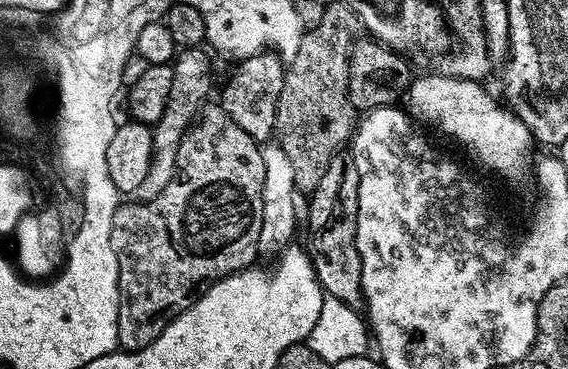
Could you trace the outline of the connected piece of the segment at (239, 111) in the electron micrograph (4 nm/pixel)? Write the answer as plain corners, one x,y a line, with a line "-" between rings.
273,52
253,54
249,58
240,59
236,63
237,72
230,78
225,91
219,99
220,105
258,144
264,144
274,137
277,124
279,96
285,83
286,63
282,62

